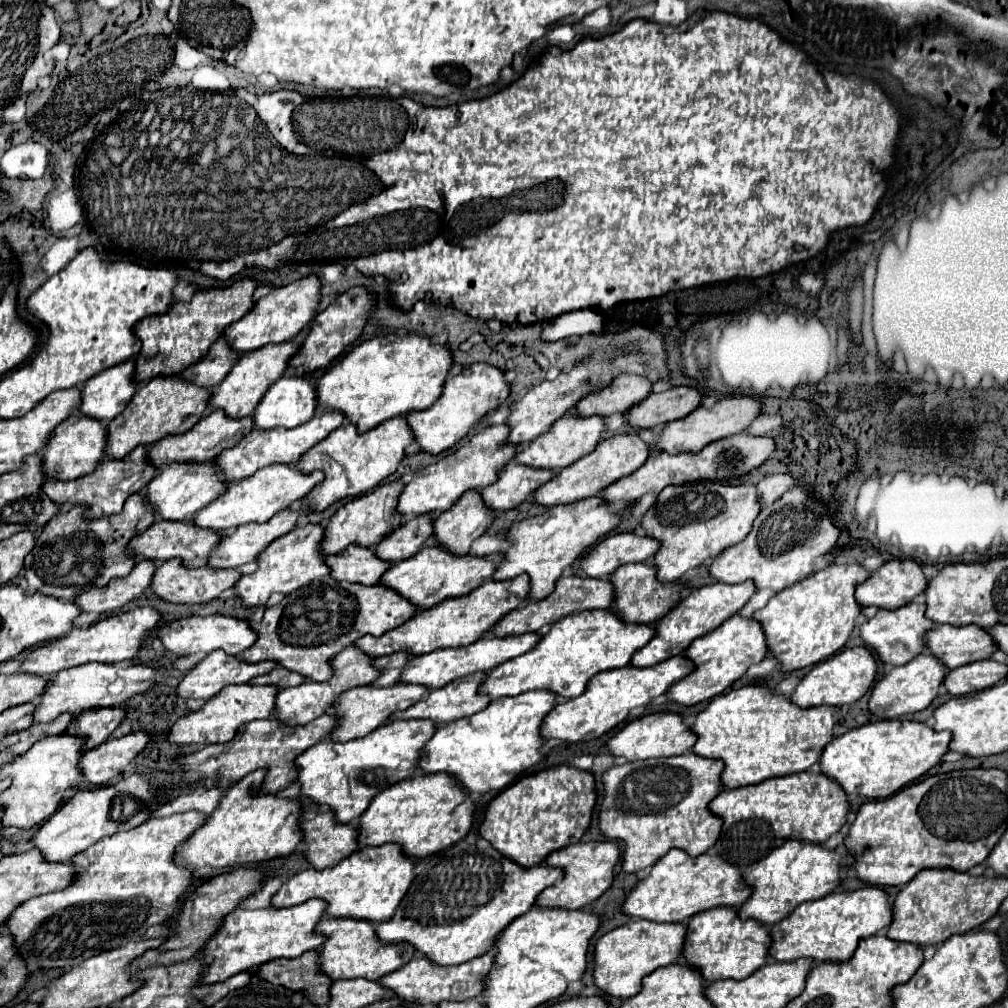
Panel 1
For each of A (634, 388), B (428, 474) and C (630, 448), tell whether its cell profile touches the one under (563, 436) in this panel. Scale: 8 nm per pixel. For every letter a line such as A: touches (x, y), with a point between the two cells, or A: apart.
A: touches (586, 416)
B: touches (515, 452)
C: touches (580, 457)

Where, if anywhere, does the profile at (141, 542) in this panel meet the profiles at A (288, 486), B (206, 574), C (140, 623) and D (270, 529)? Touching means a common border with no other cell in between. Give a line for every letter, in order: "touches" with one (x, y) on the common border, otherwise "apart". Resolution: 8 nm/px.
A: touches (204, 529)
B: touches (180, 563)
C: apart
D: touches (211, 550)

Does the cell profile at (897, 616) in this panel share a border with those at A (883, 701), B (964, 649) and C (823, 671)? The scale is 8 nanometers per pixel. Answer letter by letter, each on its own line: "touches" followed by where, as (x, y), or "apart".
A: touches (907, 661)
B: touches (924, 634)
C: touches (866, 647)

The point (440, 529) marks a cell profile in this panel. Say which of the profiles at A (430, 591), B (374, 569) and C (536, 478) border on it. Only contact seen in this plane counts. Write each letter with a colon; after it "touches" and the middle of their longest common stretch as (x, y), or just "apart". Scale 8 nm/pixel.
A: touches (447, 550)
B: apart
C: touches (483, 503)

